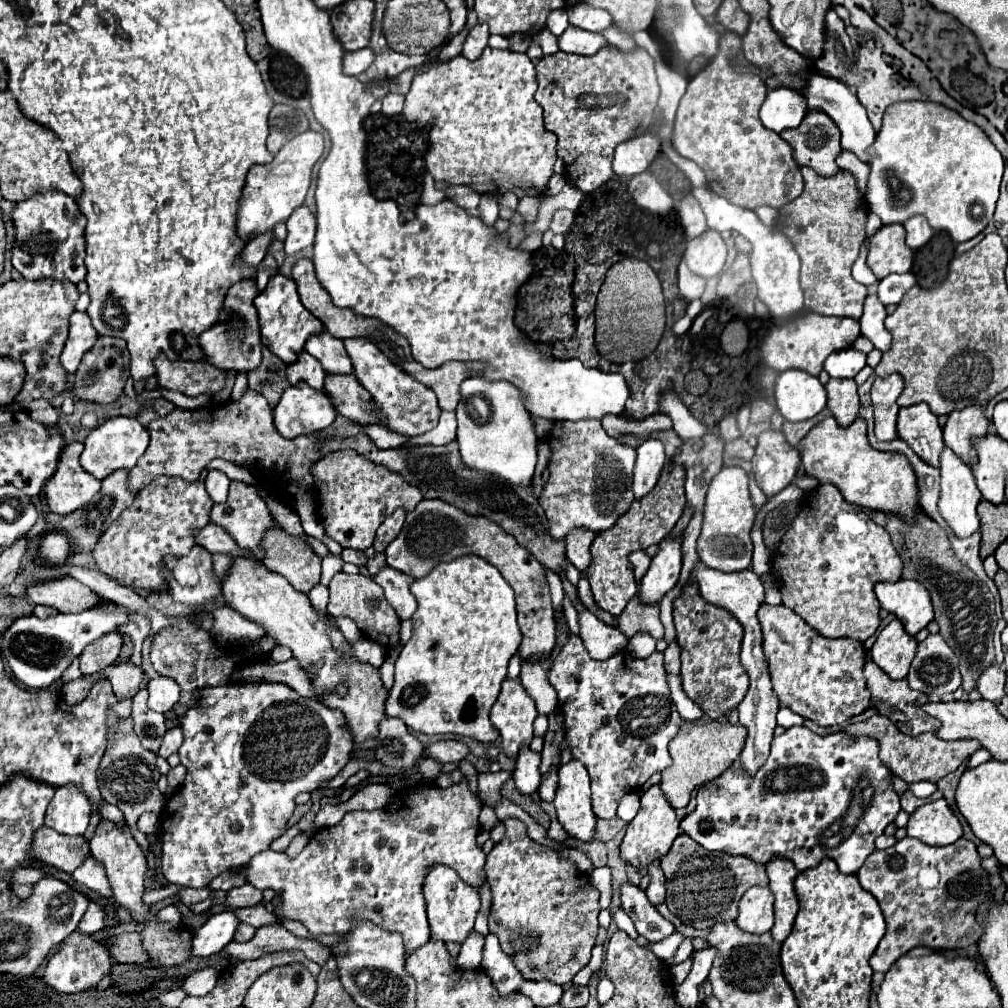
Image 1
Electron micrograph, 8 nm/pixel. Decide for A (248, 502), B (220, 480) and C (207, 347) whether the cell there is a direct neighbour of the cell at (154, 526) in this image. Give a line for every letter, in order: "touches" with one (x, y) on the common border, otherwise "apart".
A: touches (210, 512)
B: touches (207, 493)
C: apart

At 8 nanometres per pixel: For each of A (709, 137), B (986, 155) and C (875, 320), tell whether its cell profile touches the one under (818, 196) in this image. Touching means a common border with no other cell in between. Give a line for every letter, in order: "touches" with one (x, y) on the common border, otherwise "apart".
A: touches (802, 189)
B: touches (866, 202)
C: touches (863, 305)

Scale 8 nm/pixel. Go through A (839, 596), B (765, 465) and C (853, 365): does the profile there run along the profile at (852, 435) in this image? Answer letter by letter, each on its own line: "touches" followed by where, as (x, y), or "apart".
A: touches (842, 496)
B: touches (800, 455)
C: apart

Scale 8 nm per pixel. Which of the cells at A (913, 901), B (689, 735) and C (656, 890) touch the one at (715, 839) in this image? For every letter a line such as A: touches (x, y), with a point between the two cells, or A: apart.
A: touches (865, 860)
B: touches (717, 776)
C: apart

